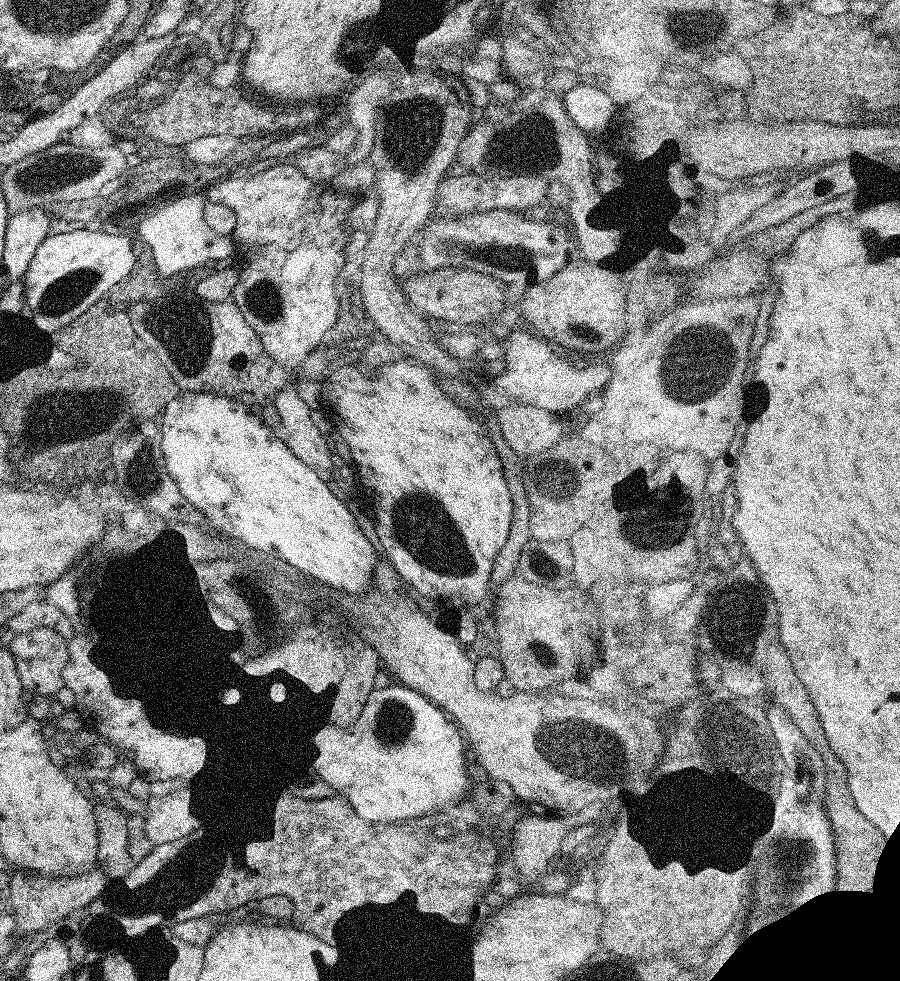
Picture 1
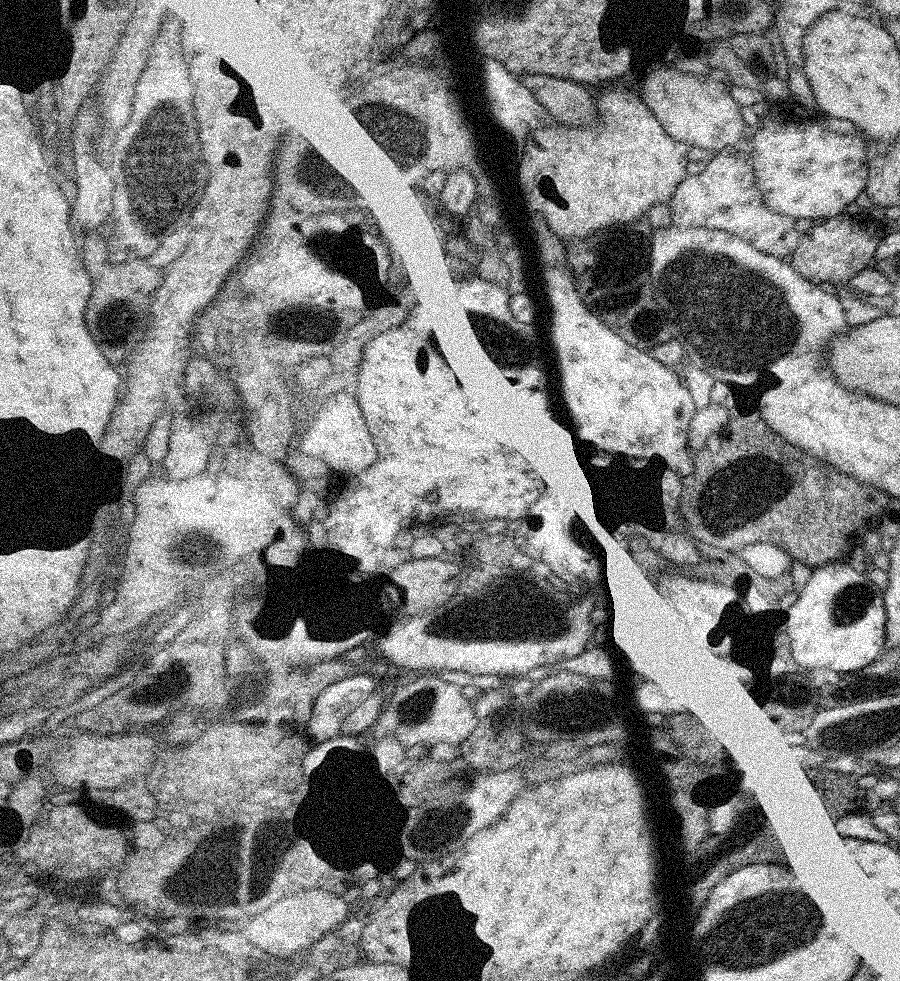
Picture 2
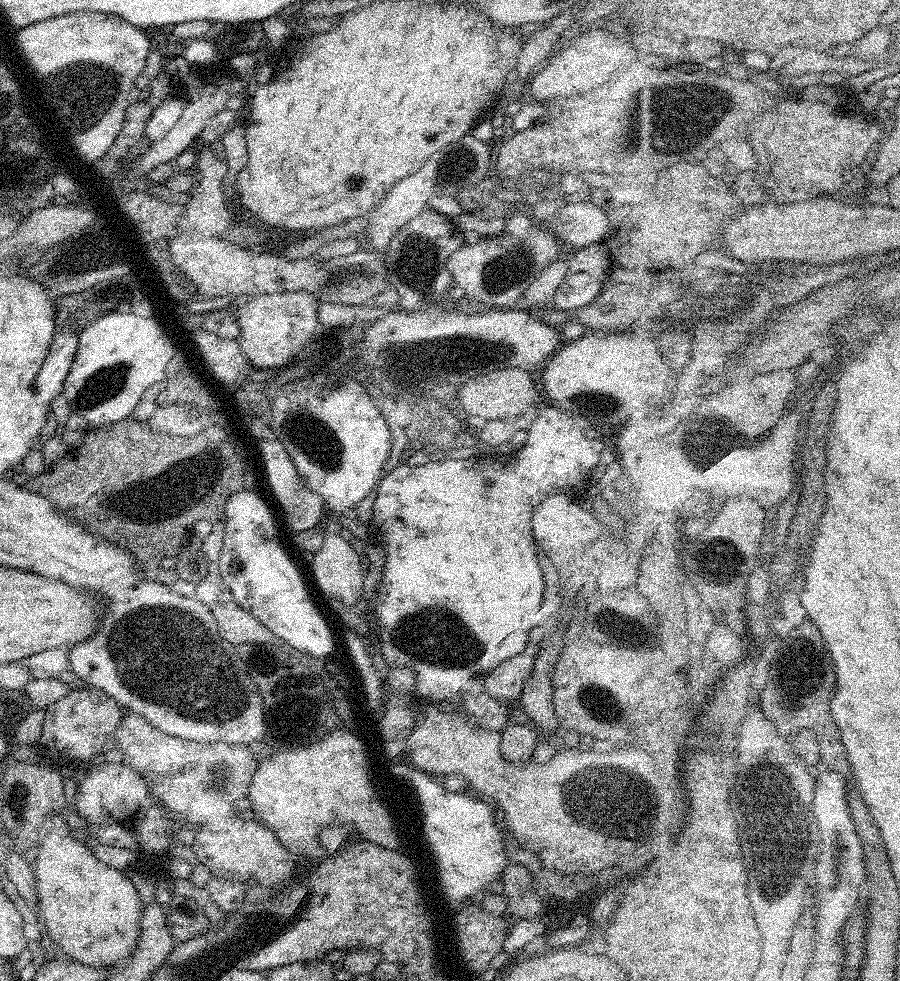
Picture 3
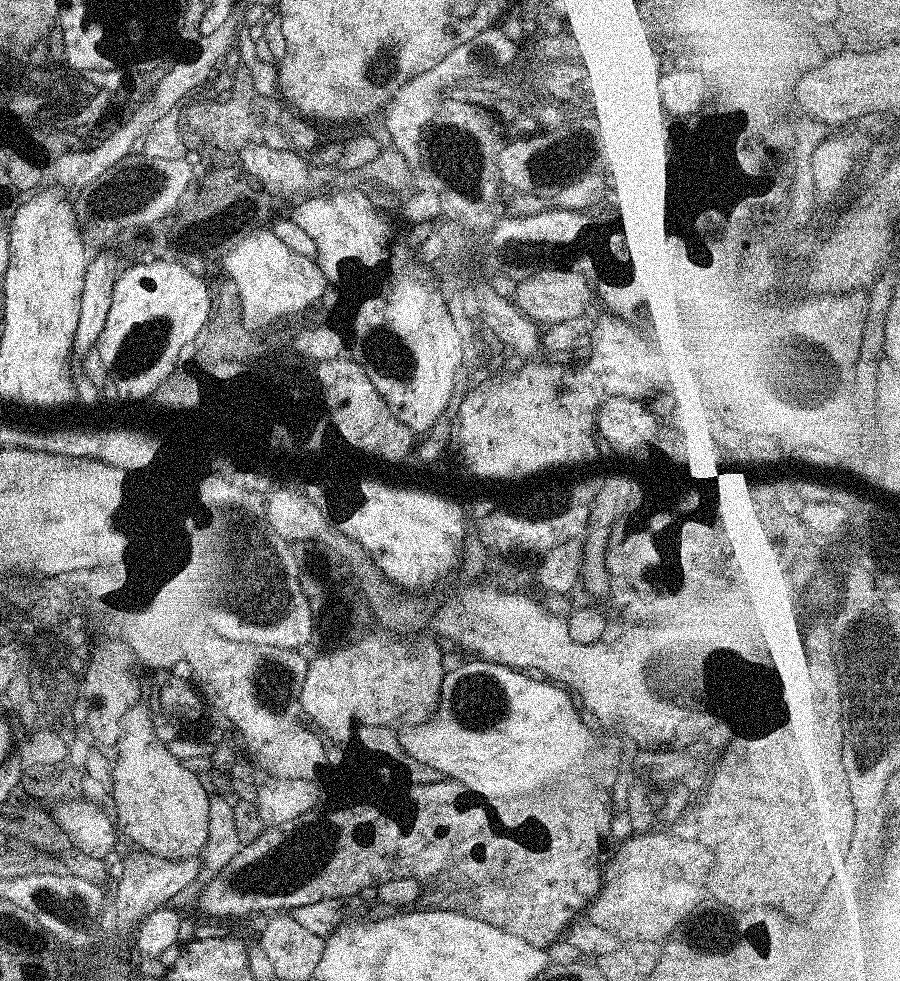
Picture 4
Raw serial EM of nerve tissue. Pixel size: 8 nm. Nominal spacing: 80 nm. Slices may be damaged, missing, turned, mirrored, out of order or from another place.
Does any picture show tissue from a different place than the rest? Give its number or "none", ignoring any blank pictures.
none

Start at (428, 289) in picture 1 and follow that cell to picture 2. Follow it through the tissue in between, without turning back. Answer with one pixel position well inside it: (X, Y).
(419, 584)

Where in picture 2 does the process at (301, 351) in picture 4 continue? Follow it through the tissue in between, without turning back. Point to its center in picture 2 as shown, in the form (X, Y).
(678, 549)

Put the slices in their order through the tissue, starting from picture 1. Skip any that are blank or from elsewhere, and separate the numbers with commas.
1, 4, 3, 2

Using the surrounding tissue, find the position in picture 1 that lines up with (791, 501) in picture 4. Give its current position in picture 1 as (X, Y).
(637, 580)

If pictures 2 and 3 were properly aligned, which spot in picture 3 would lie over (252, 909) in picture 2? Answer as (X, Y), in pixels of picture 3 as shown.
(635, 78)

